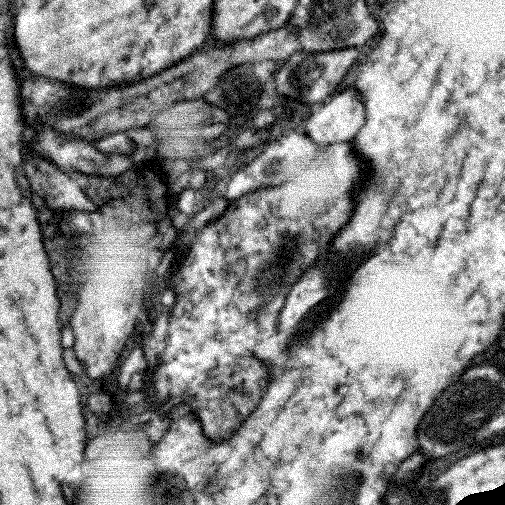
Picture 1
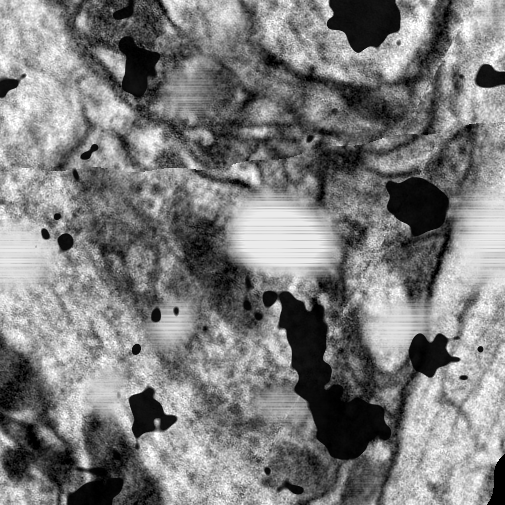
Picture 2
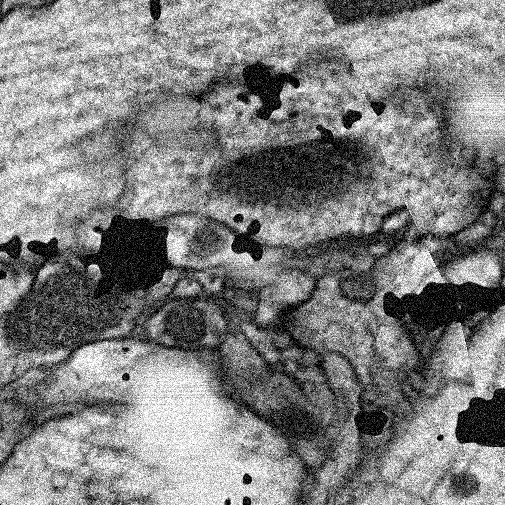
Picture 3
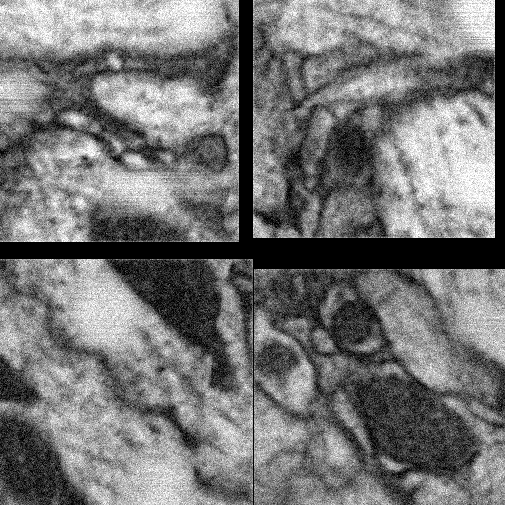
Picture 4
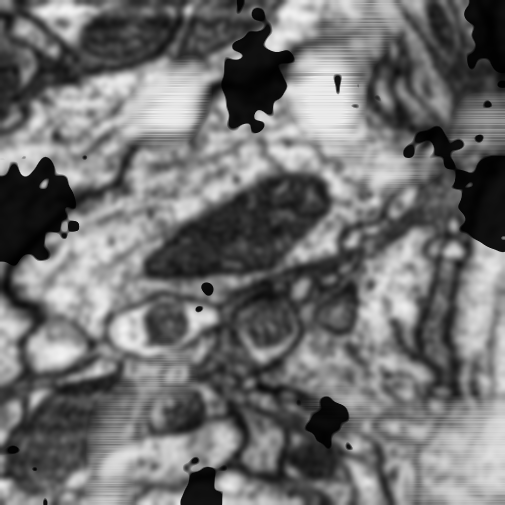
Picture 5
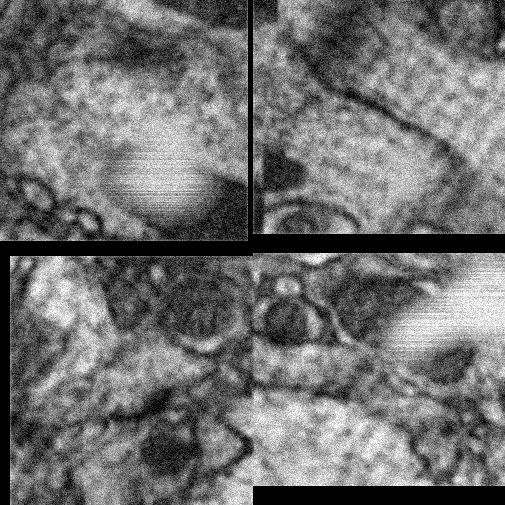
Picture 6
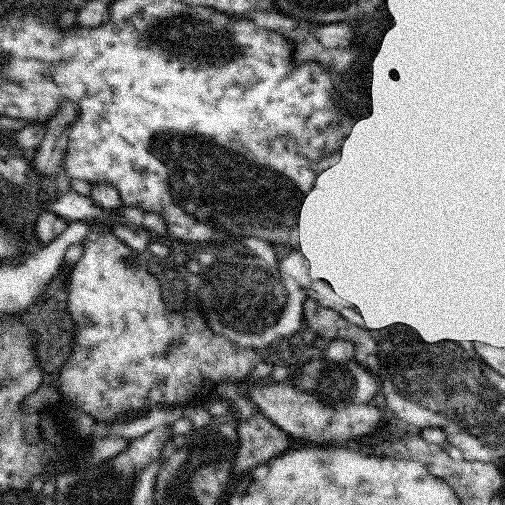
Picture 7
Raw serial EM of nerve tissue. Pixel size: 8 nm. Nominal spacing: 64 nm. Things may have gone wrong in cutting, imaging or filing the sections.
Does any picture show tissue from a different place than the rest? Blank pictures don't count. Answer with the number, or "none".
none

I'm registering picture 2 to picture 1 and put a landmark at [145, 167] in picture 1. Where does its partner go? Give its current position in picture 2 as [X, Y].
[346, 163]

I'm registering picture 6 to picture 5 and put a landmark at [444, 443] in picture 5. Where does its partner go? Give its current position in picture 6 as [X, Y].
[39, 453]

